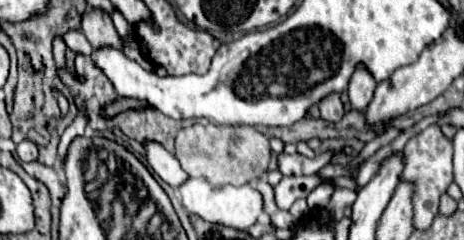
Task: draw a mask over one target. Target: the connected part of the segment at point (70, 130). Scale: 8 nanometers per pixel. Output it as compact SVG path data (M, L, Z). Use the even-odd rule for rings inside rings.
M79 109L79 111L77 111L77 117L73 119L73 123L71 123L71 125L65 129L65 133L61 135L61 143L59 143L59 157L61 157L61 161L63 161L65 155L67 155L67 147L69 147L71 139L77 137L77 135L83 135L87 125L89 125L89 117L87 117L85 109Z

